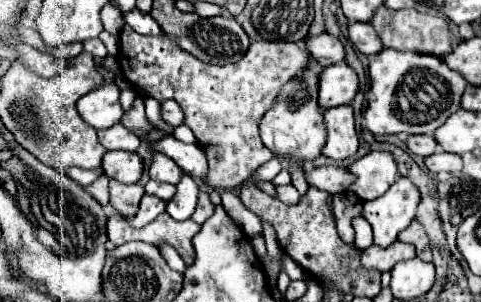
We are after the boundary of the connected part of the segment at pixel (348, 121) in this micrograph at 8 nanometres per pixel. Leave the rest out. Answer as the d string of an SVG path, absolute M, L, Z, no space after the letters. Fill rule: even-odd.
M335 106L323 112L323 122L327 130L327 144L323 146L323 156L333 160L345 160L355 156L359 140L355 132L353 108Z

